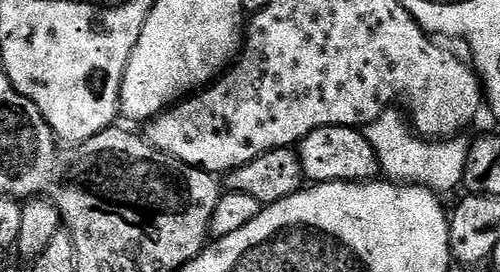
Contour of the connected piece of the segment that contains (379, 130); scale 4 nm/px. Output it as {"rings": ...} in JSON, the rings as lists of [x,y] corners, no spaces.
{"rings":[[[398,108],[385,110],[375,122],[369,122],[364,127],[364,133],[368,144],[372,144],[372,152],[376,152],[381,173],[387,179],[399,184],[424,186],[435,192],[459,189],[462,186],[470,151],[469,137],[455,136],[441,140],[424,138],[412,129],[407,115]]]}

